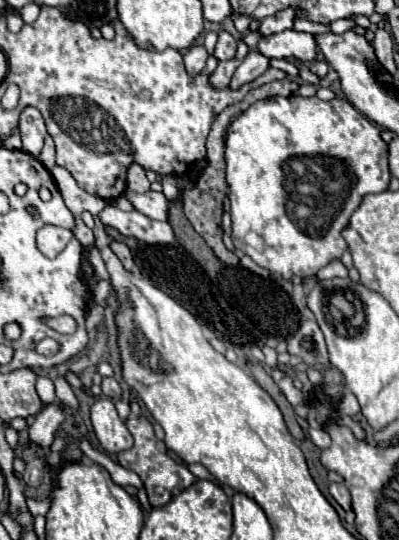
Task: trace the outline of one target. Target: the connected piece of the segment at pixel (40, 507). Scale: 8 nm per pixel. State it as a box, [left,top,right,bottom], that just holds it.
[26,496,51,517]

